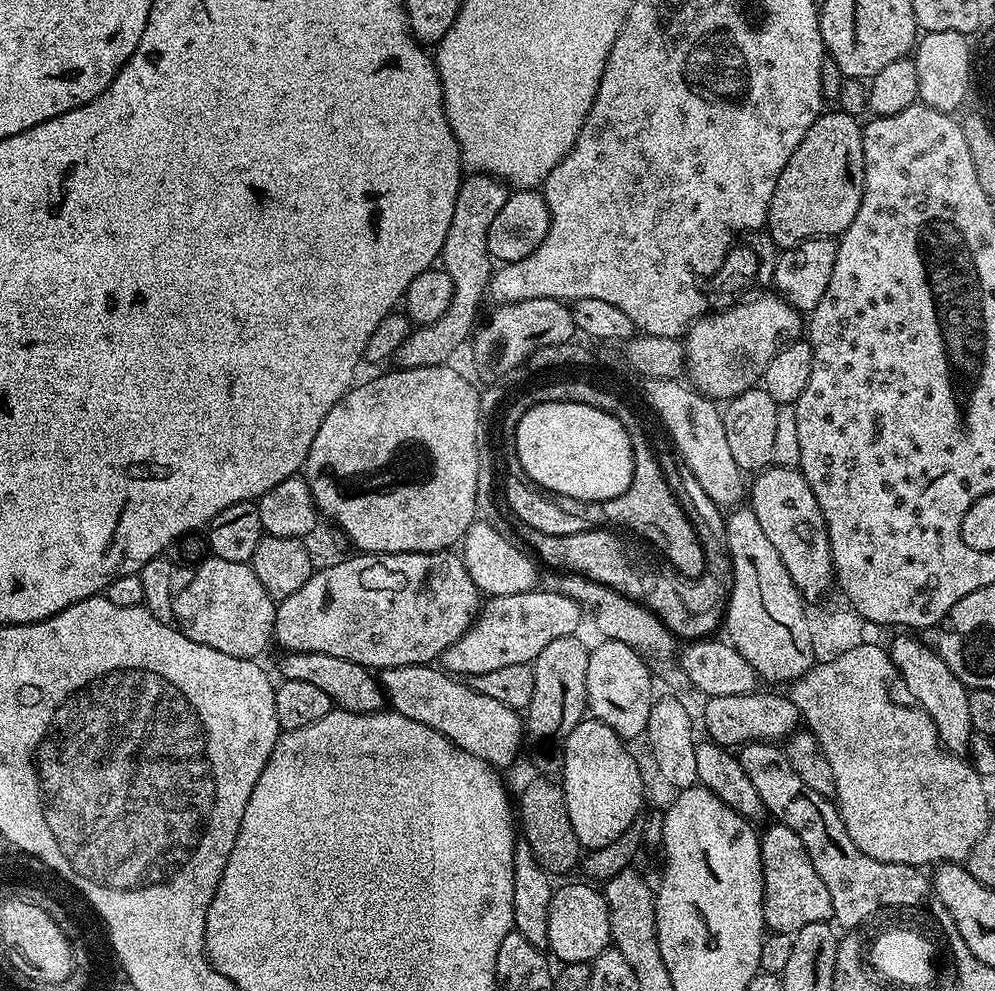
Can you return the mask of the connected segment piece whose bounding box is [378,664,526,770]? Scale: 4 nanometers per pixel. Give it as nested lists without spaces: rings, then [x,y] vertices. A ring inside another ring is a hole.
[[[426,664],[394,666],[383,669],[378,679],[391,711],[438,730],[438,734],[466,750],[466,754],[485,760],[493,769],[510,767],[520,752],[520,743],[525,743],[526,724],[517,709],[502,706],[502,702],[486,698],[486,694],[478,694],[471,683],[453,678],[439,667]]]

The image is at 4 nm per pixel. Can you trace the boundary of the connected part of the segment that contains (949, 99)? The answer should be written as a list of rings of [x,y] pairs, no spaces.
[[[938,30],[937,32],[924,32],[923,35],[919,37],[918,43],[914,48],[914,59],[916,61],[916,69],[918,70],[918,100],[919,103],[925,104],[926,106],[930,106],[934,110],[938,110],[939,112],[946,112],[949,114],[955,113],[957,109],[961,107],[964,102],[964,99],[968,96],[968,89],[971,86],[971,82],[974,79],[974,73],[972,73],[972,52],[974,56],[974,48],[971,48],[968,45],[970,42],[968,36],[963,36],[962,34],[958,34],[954,30]]]

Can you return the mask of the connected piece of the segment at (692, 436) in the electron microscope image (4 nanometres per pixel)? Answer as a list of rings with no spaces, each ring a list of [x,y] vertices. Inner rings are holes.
[[[645,379],[643,384],[644,392],[648,395],[648,404],[656,411],[657,418],[664,423],[665,430],[672,435],[671,447],[690,470],[690,474],[698,478],[698,486],[702,486],[706,498],[711,500],[717,509],[731,510],[741,503],[742,473],[738,462],[734,462],[734,457],[730,455],[729,444],[726,443],[726,426],[721,409],[717,401],[696,391],[695,387],[680,383],[679,379]]]

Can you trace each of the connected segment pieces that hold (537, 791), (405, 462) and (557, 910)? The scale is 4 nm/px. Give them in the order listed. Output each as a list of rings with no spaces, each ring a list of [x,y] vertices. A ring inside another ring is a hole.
[[[532,780],[520,792],[518,828],[523,840],[530,846],[538,866],[553,878],[577,871],[582,860],[582,849],[574,826],[570,826],[570,810],[566,810],[563,787],[552,780]]]
[[[442,364],[391,371],[385,376],[376,376],[365,384],[357,383],[349,388],[345,396],[334,406],[334,410],[330,410],[330,414],[322,418],[322,426],[318,426],[318,434],[314,434],[314,443],[310,445],[310,454],[304,463],[302,475],[310,486],[317,513],[323,519],[325,516],[324,520],[335,525],[341,533],[344,531],[352,539],[352,544],[356,547],[353,549],[361,553],[442,552],[459,545],[465,532],[478,516],[478,512],[472,509],[472,488],[482,488],[482,480],[476,477],[476,453],[482,450],[482,443],[476,433],[476,408],[480,404],[480,392],[472,389],[471,379],[456,374],[454,370]]]
[[[564,884],[561,888],[559,885],[553,891],[548,907],[547,951],[553,957],[556,955],[561,965],[587,964],[601,956],[605,948],[612,944],[607,900],[599,887],[588,884]]]

